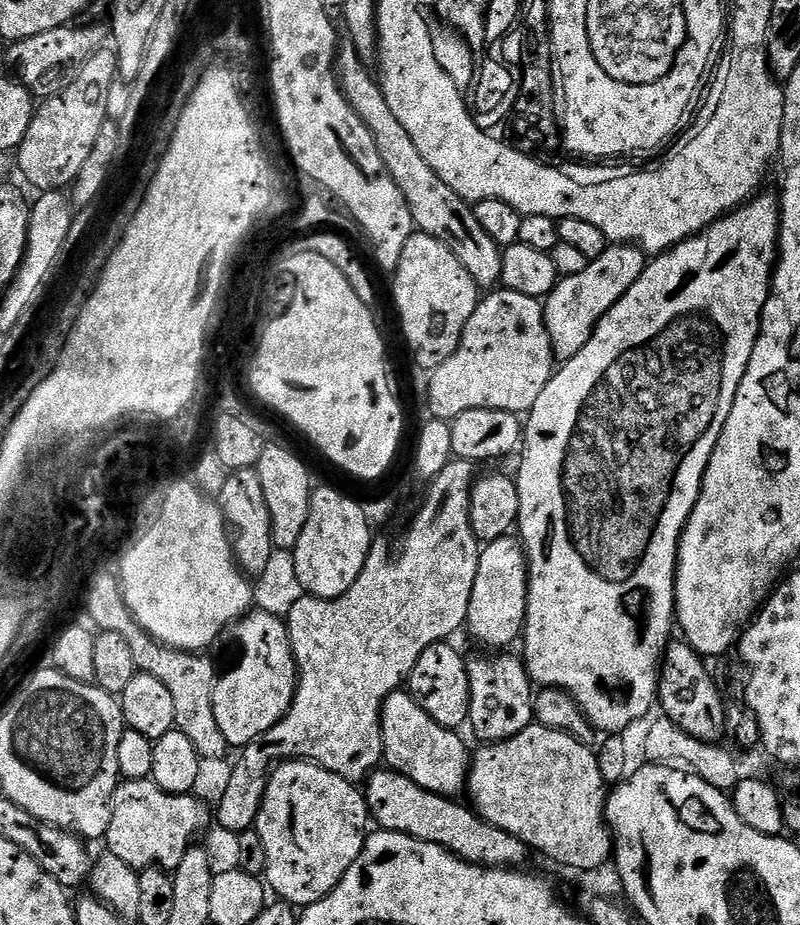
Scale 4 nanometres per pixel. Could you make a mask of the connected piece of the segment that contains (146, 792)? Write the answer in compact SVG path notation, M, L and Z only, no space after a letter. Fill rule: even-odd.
M124 780L117 783L114 794L112 795L112 813L110 814L110 826L106 837L107 851L118 854L126 866L137 870L146 868L162 868L174 870L178 862L186 854L188 848L193 847L196 835L210 824L210 808L204 804L199 804L195 800L195 795L175 796L166 790L162 790L151 780Z

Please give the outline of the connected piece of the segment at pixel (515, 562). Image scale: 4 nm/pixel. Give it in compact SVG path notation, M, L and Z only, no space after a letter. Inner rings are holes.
M509 534L484 544L478 552L478 575L474 577L474 594L470 594L470 610L466 632L484 648L508 650L521 639L528 605L528 556L515 535Z

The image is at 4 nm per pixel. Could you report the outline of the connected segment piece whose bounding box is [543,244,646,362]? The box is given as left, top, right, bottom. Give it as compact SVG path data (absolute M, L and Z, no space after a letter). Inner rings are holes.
M612 244L601 256L589 260L582 274L563 277L556 289L543 301L544 326L548 331L553 357L563 362L574 358L586 344L590 342L596 324L612 307L638 282L644 273L646 254L635 244Z

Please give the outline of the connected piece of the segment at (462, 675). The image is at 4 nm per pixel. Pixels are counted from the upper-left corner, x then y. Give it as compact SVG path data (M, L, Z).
M448 642L435 644L425 650L422 658L414 662L414 670L406 681L406 691L426 714L430 714L430 718L434 718L434 722L449 730L460 730L469 723L470 678L467 677L465 657L460 657L459 650L450 645Z

